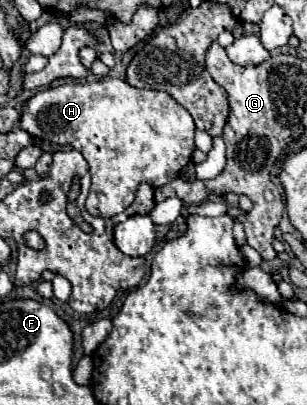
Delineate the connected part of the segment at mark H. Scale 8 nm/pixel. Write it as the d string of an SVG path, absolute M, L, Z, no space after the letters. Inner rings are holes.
M110 76L38 92L26 102L18 128L52 144L70 144L88 160L92 188L86 210L100 218L122 214L134 202L140 182L160 188L174 180L196 148L194 120L172 96L158 90L140 90Z

